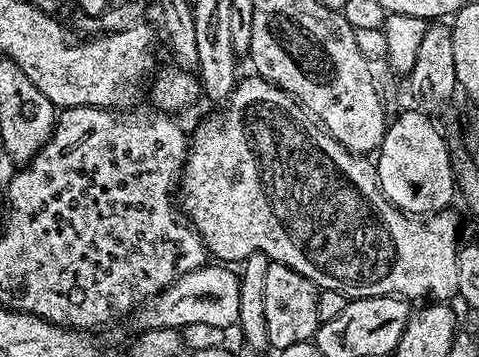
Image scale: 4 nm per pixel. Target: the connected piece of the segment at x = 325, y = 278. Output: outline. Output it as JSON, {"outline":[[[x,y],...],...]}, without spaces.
{"outline":[[[258,75],[250,76],[251,77],[245,78],[244,81],[243,78],[236,80],[234,91],[232,91],[230,95],[227,96],[222,102],[223,110],[221,110],[220,113],[213,114],[212,117],[204,116],[202,120],[200,120],[199,123],[194,126],[193,132],[189,137],[187,161],[185,164],[183,164],[183,171],[181,174],[181,197],[183,193],[183,205],[181,201],[181,209],[185,214],[186,220],[189,222],[191,228],[195,229],[199,233],[200,237],[203,238],[203,243],[207,246],[208,254],[210,254],[210,256],[219,263],[242,263],[243,260],[246,259],[246,257],[249,255],[253,255],[254,253],[263,253],[265,256],[270,257],[274,264],[284,265],[293,271],[297,271],[301,275],[305,275],[319,289],[332,289],[333,291],[341,291],[348,299],[354,299],[356,297],[402,297],[404,299],[412,299],[411,297],[427,297],[423,299],[430,299],[435,303],[454,302],[459,296],[459,288],[457,287],[457,255],[459,254],[461,248],[461,240],[459,241],[458,215],[451,213],[452,211],[444,211],[441,213],[432,213],[420,219],[418,216],[409,213],[400,213],[399,210],[395,208],[395,206],[389,204],[385,199],[385,195],[379,186],[379,175],[376,166],[372,164],[372,162],[370,165],[370,163],[367,162],[370,160],[368,160],[366,156],[357,153],[350,153],[350,151],[346,149],[342,143],[340,143],[337,139],[333,139],[331,136],[329,136],[329,134],[327,134],[327,130],[324,129],[323,126],[320,125],[319,122],[316,121],[315,118],[312,117],[306,109],[304,109],[303,104],[299,102],[296,97],[289,95],[281,87],[277,87],[273,83],[269,83],[266,79],[264,79],[264,77],[260,77]]]}

